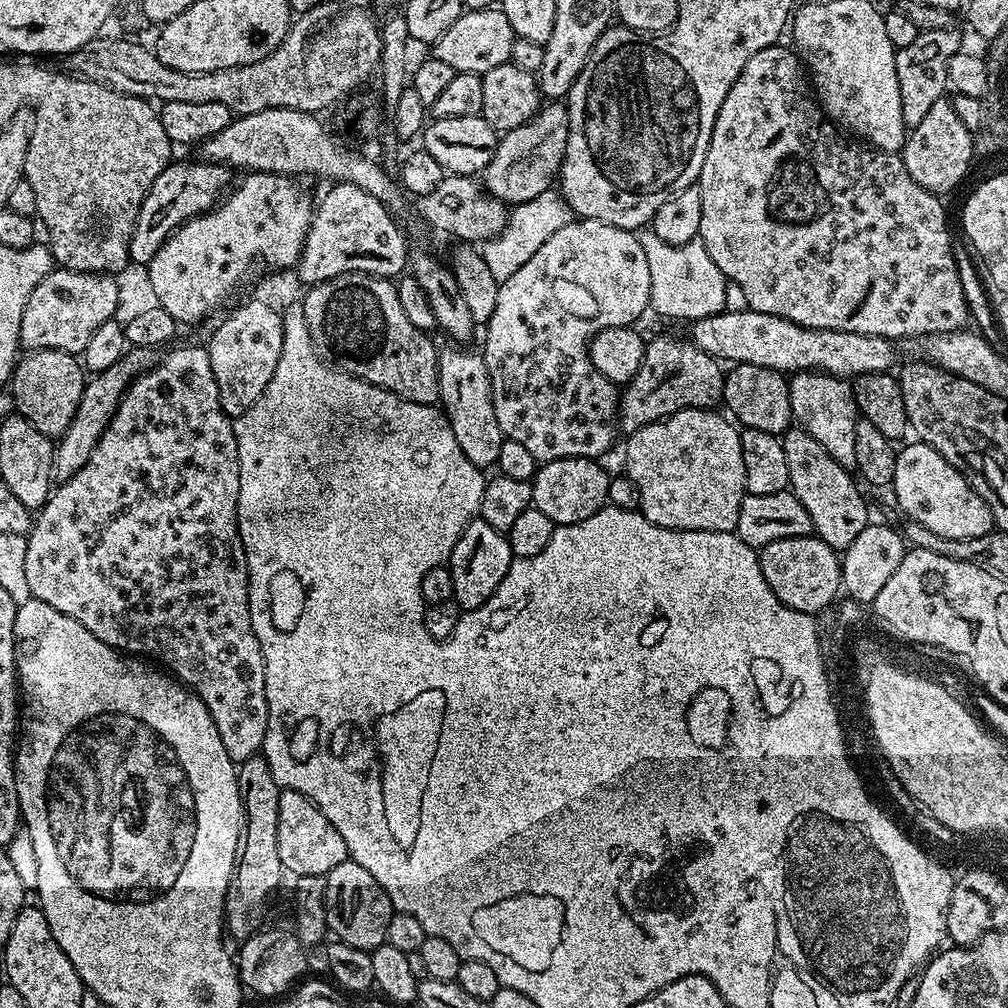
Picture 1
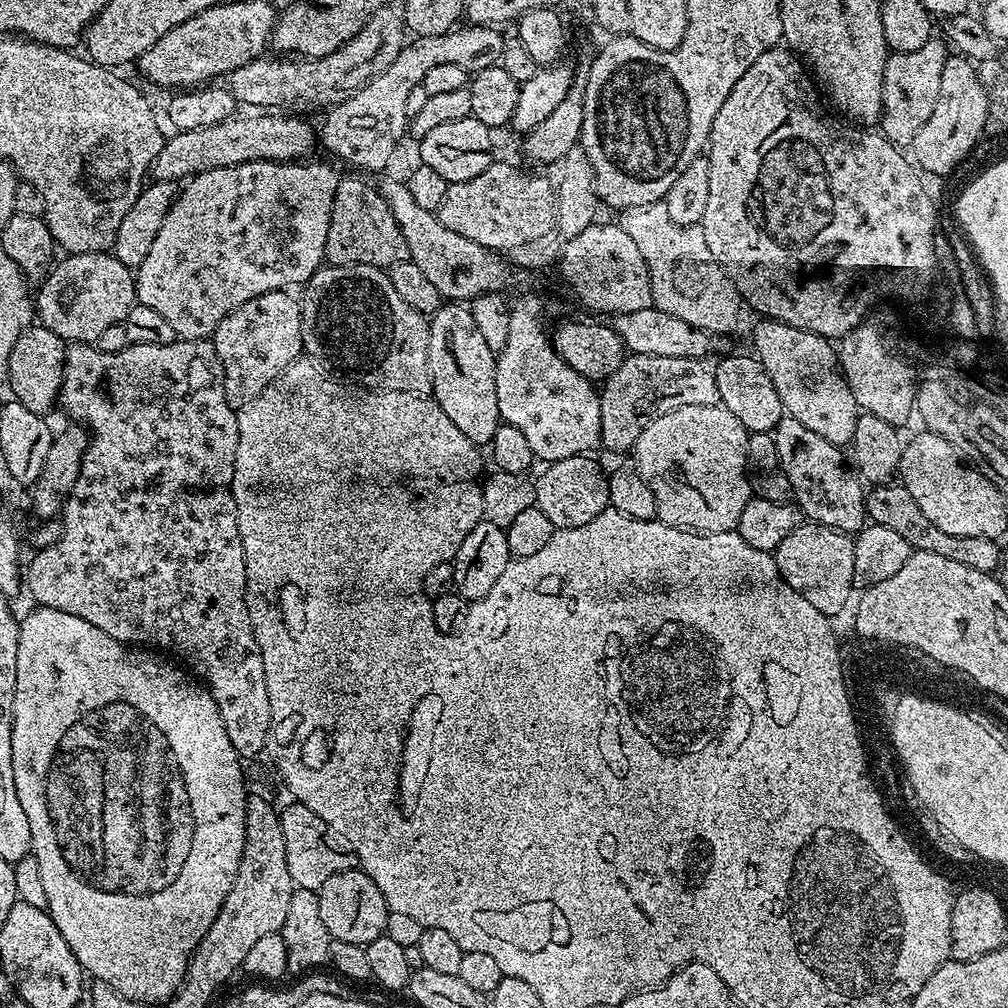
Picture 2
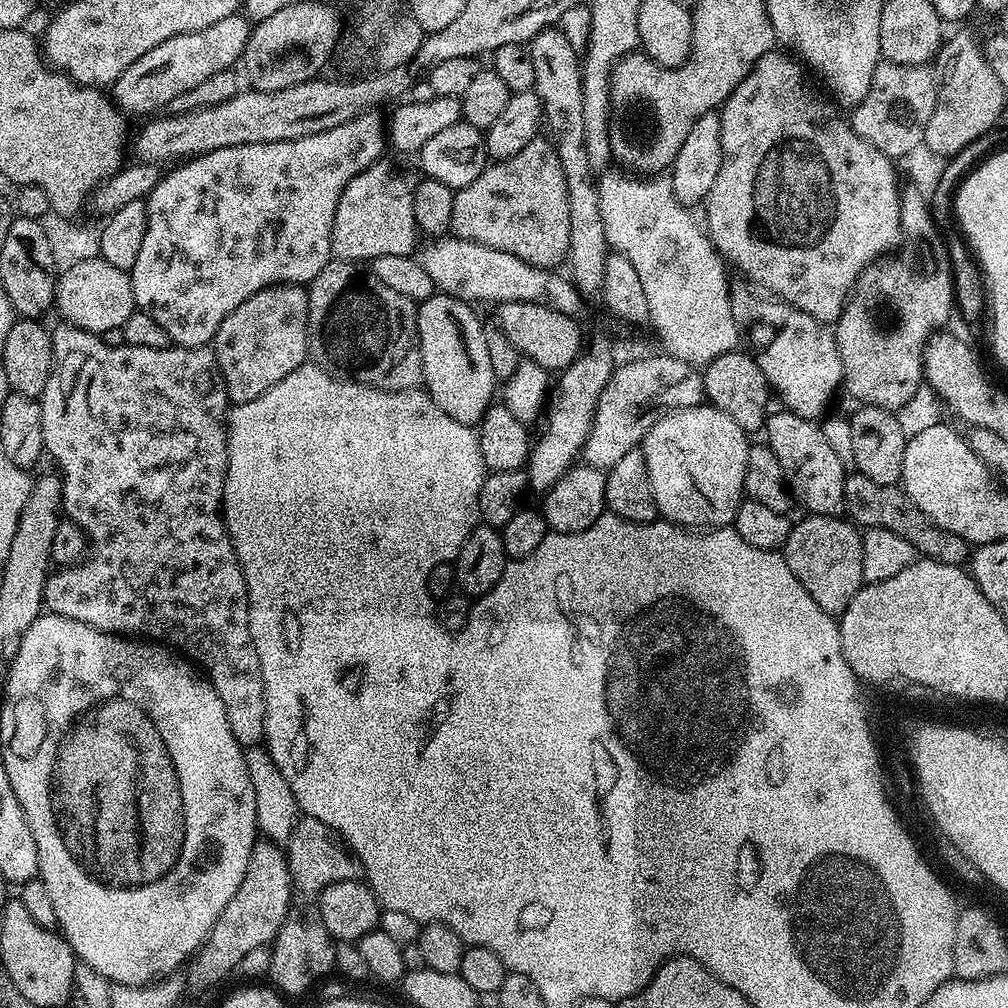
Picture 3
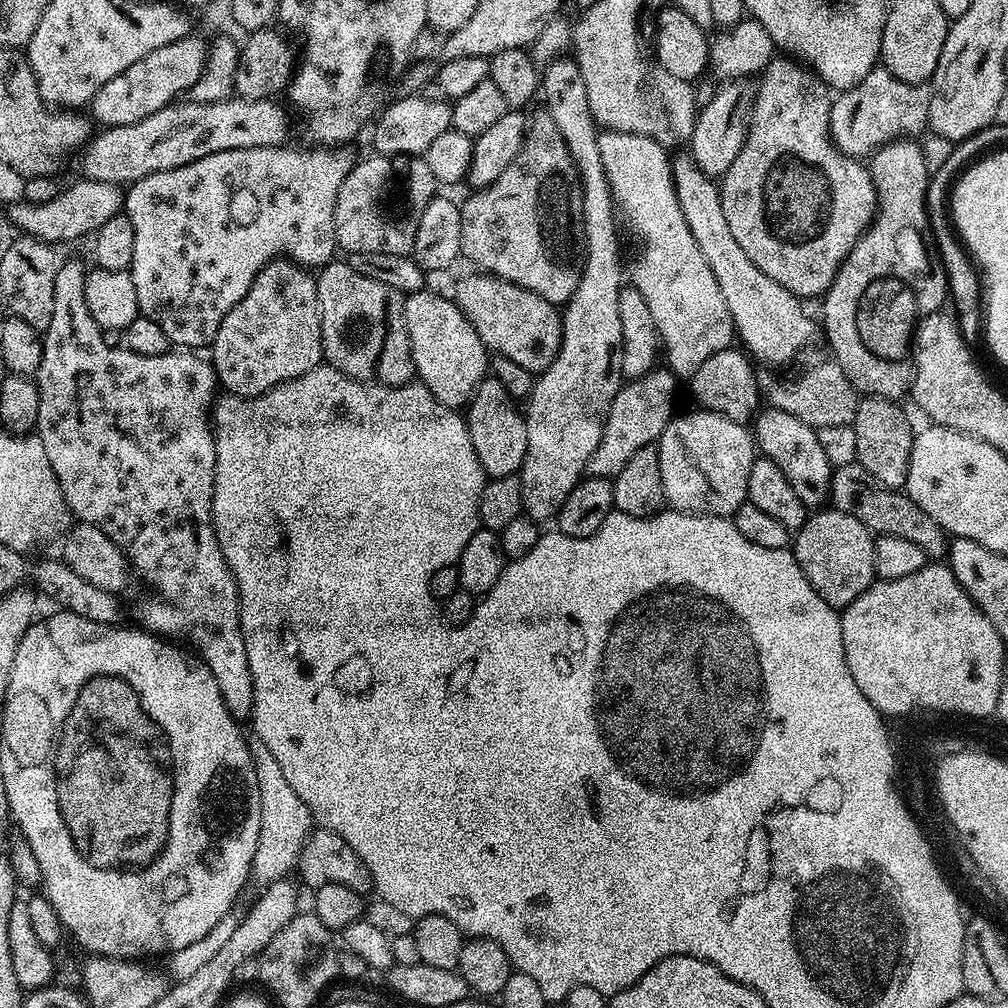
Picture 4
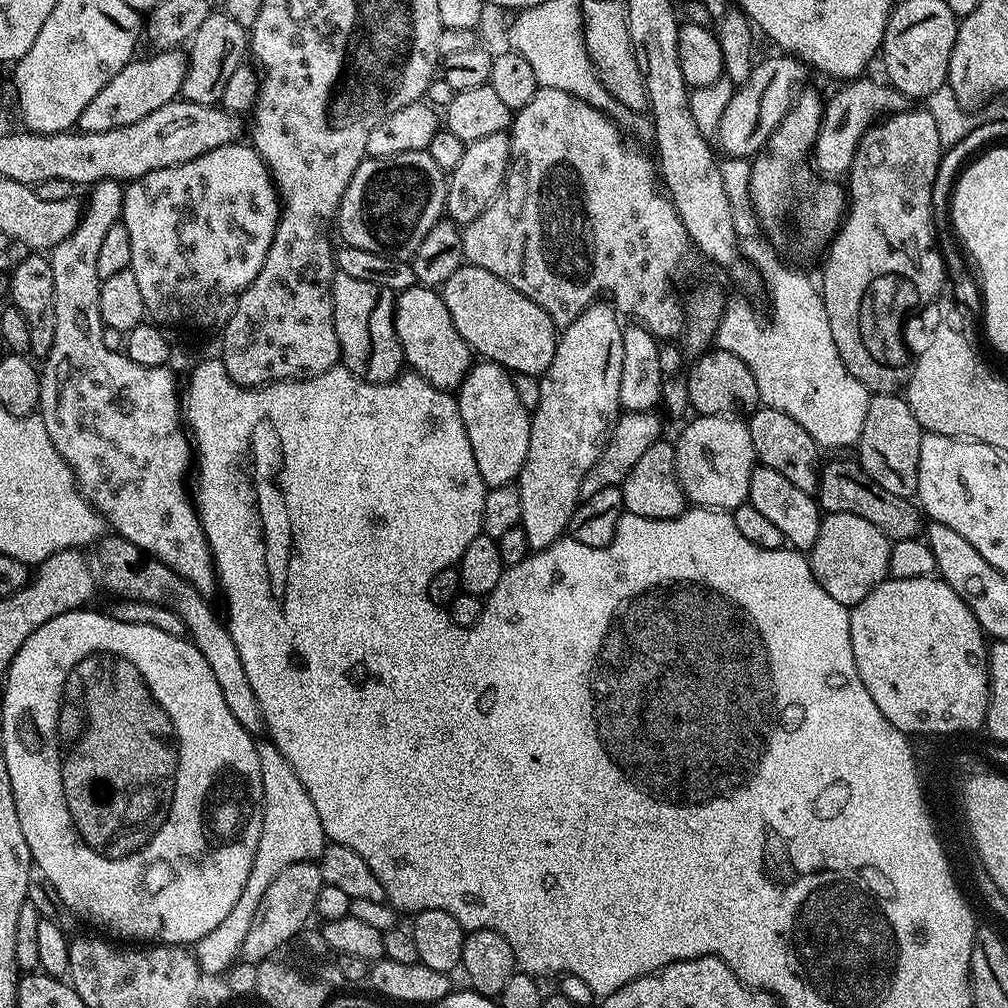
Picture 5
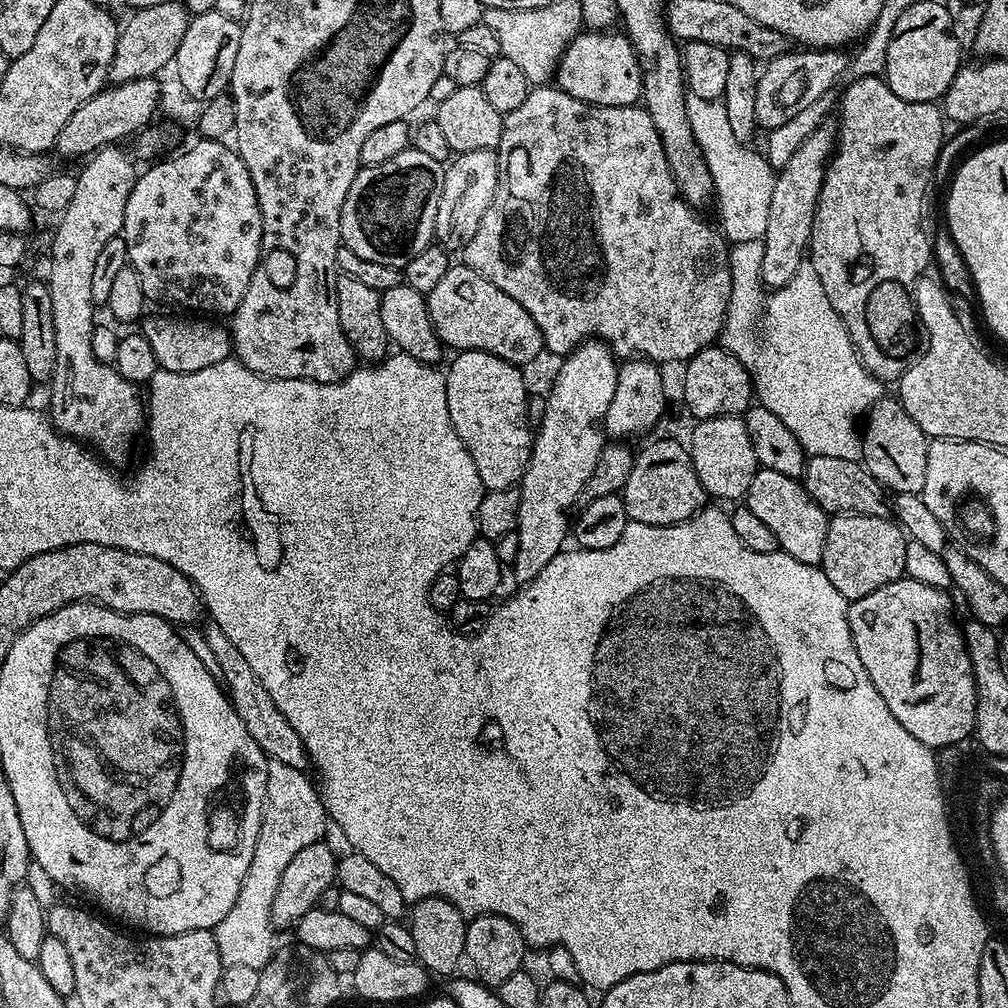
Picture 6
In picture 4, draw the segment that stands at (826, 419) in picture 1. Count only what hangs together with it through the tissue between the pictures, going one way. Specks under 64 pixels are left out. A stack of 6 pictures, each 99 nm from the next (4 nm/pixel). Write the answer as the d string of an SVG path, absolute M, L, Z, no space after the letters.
M688 154L673 155L671 163L683 217L722 290L739 343L757 365L769 364L769 369L780 370L783 364L788 364L795 358L799 348L806 347L818 336L817 321L815 324L804 313L804 308L800 305L803 304L801 297L786 290L786 286L778 286L774 278L766 278L766 274L762 274L762 270L758 270L758 266L754 266L754 262L746 258L742 246L738 246L734 234L730 234L726 214L722 214L720 190L713 177L707 176Z

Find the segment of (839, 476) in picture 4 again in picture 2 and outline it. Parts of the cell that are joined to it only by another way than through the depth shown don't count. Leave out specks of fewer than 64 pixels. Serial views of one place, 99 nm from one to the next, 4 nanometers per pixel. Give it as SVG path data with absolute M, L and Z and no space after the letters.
M889 482L869 487L864 497L864 511L871 523L895 530L917 552L939 554L941 558L950 558L953 562L962 562L962 566L970 566L970 570L982 570L989 574L999 569L1002 549L997 541L990 538L966 538L938 530L938 526L934 526L934 522L930 522L930 518L918 510L918 502L910 498L910 490L906 490L903 483Z

